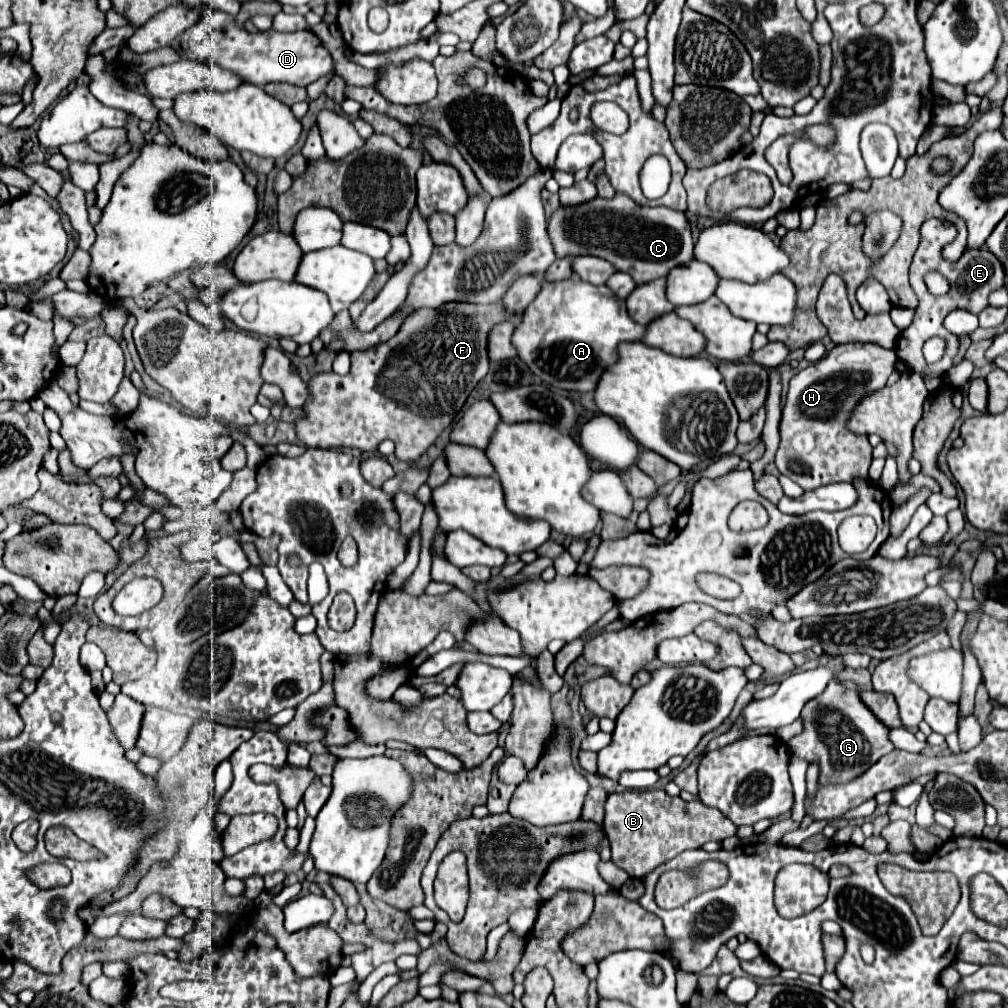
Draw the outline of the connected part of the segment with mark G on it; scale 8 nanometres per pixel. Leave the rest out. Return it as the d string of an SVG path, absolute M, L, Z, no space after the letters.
M838 680L830 682L820 696L804 706L802 720L804 732L800 736L794 736L788 742L788 748L792 756L804 758L808 762L820 762L822 784L848 782L868 770L878 758L894 750L894 744L888 738L890 728L882 726L882 722L878 722L878 718L870 714L870 708L864 706L856 690Z

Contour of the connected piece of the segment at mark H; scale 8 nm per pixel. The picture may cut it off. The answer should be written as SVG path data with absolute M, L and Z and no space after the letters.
M842 344L816 364L794 374L788 388L788 400L782 410L780 446L774 460L780 474L788 476L804 490L814 490L834 482L854 482L856 478L882 488L880 482L874 482L868 476L872 462L868 436L850 434L848 420L864 396L886 386L894 362L894 350L886 350L876 344Z

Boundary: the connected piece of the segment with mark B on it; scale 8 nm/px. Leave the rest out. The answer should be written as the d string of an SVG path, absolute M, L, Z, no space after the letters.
M626 790L622 794L614 792L606 800L606 816L604 816L604 830L612 846L612 862L626 870L632 878L644 878L650 874L656 866L672 860L676 854L690 850L690 848L702 848L702 844L710 840L722 842L728 836L736 834L736 826L718 810L704 806L700 800L684 802L682 798L672 798L664 790Z

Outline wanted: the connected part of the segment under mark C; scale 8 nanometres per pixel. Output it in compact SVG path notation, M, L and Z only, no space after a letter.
M616 194L610 200L594 198L582 206L558 208L548 222L548 234L558 258L594 254L612 262L616 270L628 272L638 284L664 278L674 266L682 266L694 258L694 242L684 212L646 208L626 194Z

